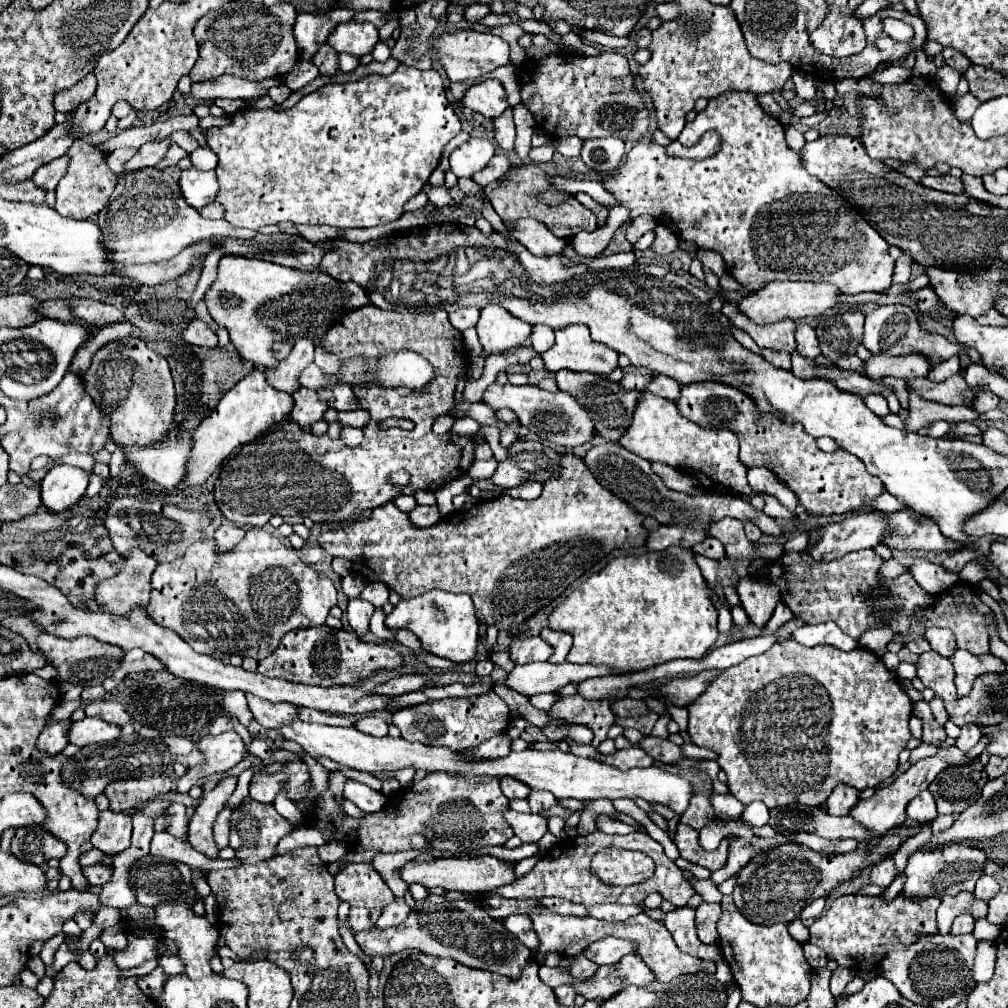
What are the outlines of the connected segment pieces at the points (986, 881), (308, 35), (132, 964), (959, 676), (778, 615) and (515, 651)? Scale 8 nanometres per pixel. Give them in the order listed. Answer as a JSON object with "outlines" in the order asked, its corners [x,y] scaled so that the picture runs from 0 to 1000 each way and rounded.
{"outlines":[[[[972,869],[970,875],[968,875],[968,881],[966,881],[966,889],[968,891],[974,891],[974,893],[982,893],[988,885],[990,885],[990,875],[986,869]]],[[[331,8],[325,16],[298,12],[292,24],[292,38],[298,50],[298,56],[302,60],[310,60],[312,54],[317,50],[317,46],[323,44],[329,30],[337,22],[349,20],[349,16],[351,16],[351,10],[345,10],[345,8]]],[[[127,927],[127,940],[113,944],[113,952],[117,956],[117,960],[135,960],[139,956],[143,956],[145,952],[155,948],[155,937],[157,933],[153,931],[137,931]]],[[[948,645],[946,651],[944,651],[944,659],[946,659],[946,665],[948,665],[948,683],[950,683],[950,688],[958,690],[964,683],[964,677],[972,671],[972,669],[980,669],[980,667],[998,667],[998,659],[984,651],[984,649],[972,649],[972,651],[966,651],[958,645]]],[[[772,597],[772,601],[770,601],[770,607],[766,609],[766,613],[762,615],[762,627],[768,627],[772,621],[776,621],[778,617],[782,617],[782,615],[786,615],[788,613],[788,609],[784,609],[784,603],[778,599],[778,597]]],[[[524,631],[524,633],[508,633],[506,639],[506,653],[510,659],[524,659],[524,657],[542,657],[548,649],[548,643],[538,631]]]]}

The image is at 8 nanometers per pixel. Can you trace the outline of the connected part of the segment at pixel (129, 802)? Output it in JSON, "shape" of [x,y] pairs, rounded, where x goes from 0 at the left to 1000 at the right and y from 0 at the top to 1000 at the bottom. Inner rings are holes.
{"shape":[[[145,772],[145,774],[115,774],[105,780],[105,790],[109,794],[111,806],[123,806],[133,800],[147,796],[157,788],[167,788],[171,784],[171,776],[167,772]]]}

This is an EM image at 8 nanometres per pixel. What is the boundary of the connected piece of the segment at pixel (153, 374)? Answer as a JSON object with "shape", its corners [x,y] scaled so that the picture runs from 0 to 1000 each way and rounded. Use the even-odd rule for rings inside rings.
{"shape":[[[127,333],[103,341],[91,355],[91,363],[81,373],[85,389],[109,415],[109,435],[117,442],[151,442],[159,438],[173,415],[175,389],[163,353],[157,353],[143,337]]]}

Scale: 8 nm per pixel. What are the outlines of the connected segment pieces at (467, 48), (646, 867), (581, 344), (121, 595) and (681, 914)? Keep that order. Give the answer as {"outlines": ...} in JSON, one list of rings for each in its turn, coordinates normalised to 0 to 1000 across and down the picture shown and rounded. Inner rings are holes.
{"outlines":[[[[474,30],[442,32],[437,36],[437,40],[433,40],[433,50],[435,50],[437,62],[442,67],[446,81],[470,79],[470,77],[476,77],[478,73],[490,71],[492,67],[506,63],[506,44],[490,34],[480,34]]],[[[603,841],[587,849],[587,867],[603,879],[627,879],[645,871],[650,864],[647,851],[637,845]]],[[[565,321],[550,329],[550,343],[538,349],[542,367],[554,369],[558,365],[563,365],[571,369],[605,371],[613,363],[613,349],[605,347],[601,341],[589,339],[585,335],[583,323]]],[[[133,544],[129,552],[123,552],[121,563],[115,571],[97,577],[95,599],[115,611],[129,609],[135,601],[145,605],[149,593],[149,571],[155,563],[155,556],[145,548]]],[[[683,899],[669,901],[667,905],[659,907],[655,917],[661,919],[661,923],[667,927],[669,935],[675,938],[675,942],[679,942],[687,948],[698,950],[698,952],[706,952],[706,954],[712,954],[716,950],[716,944],[712,942],[712,938],[700,938],[692,933],[687,901],[683,901]]]]}

